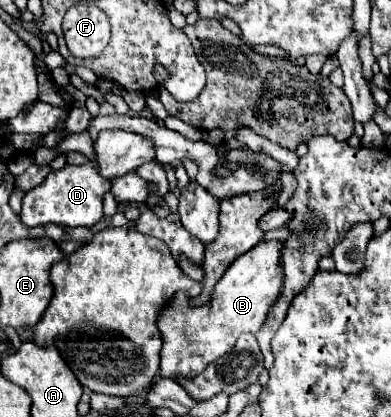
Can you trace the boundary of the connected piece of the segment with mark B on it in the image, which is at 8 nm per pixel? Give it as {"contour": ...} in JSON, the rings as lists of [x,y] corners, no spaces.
{"contour":[[[261,241],[253,251],[233,261],[221,281],[215,285],[211,301],[203,307],[189,307],[189,295],[177,293],[169,305],[159,311],[159,331],[163,339],[159,375],[177,381],[179,377],[197,377],[211,361],[225,355],[241,333],[257,333],[267,311],[283,287],[279,249],[281,241]]]}

